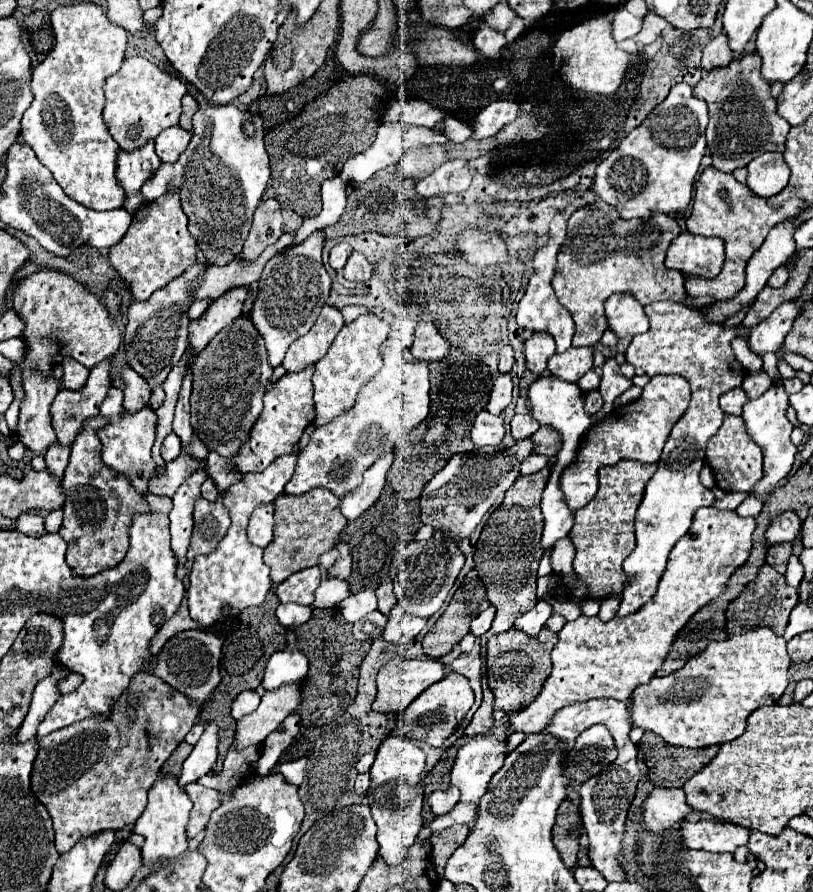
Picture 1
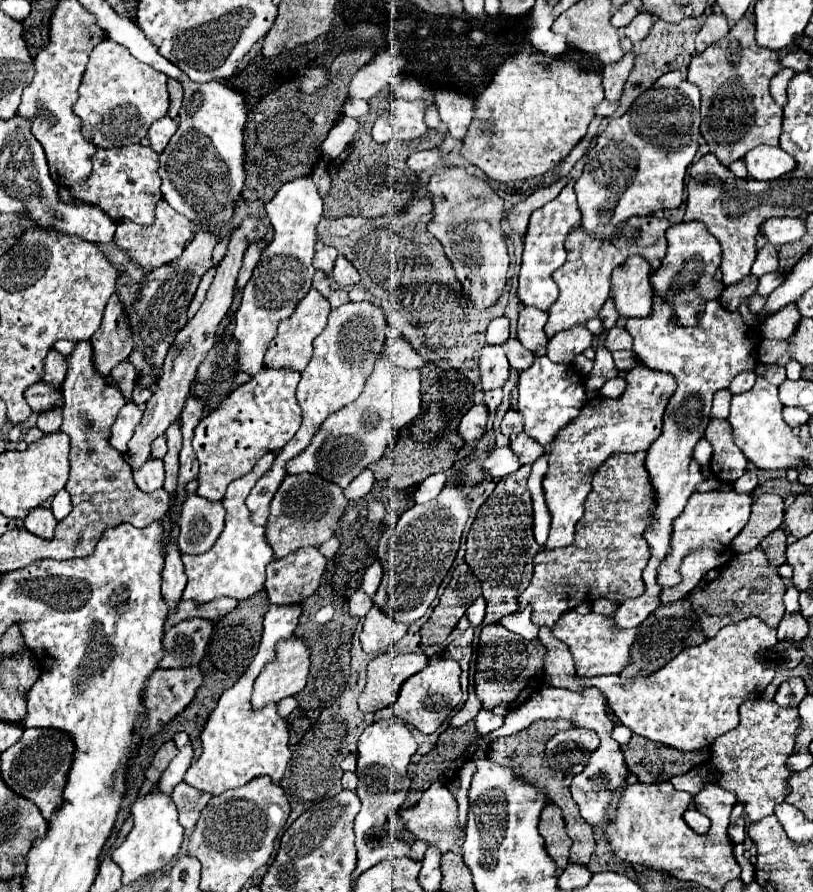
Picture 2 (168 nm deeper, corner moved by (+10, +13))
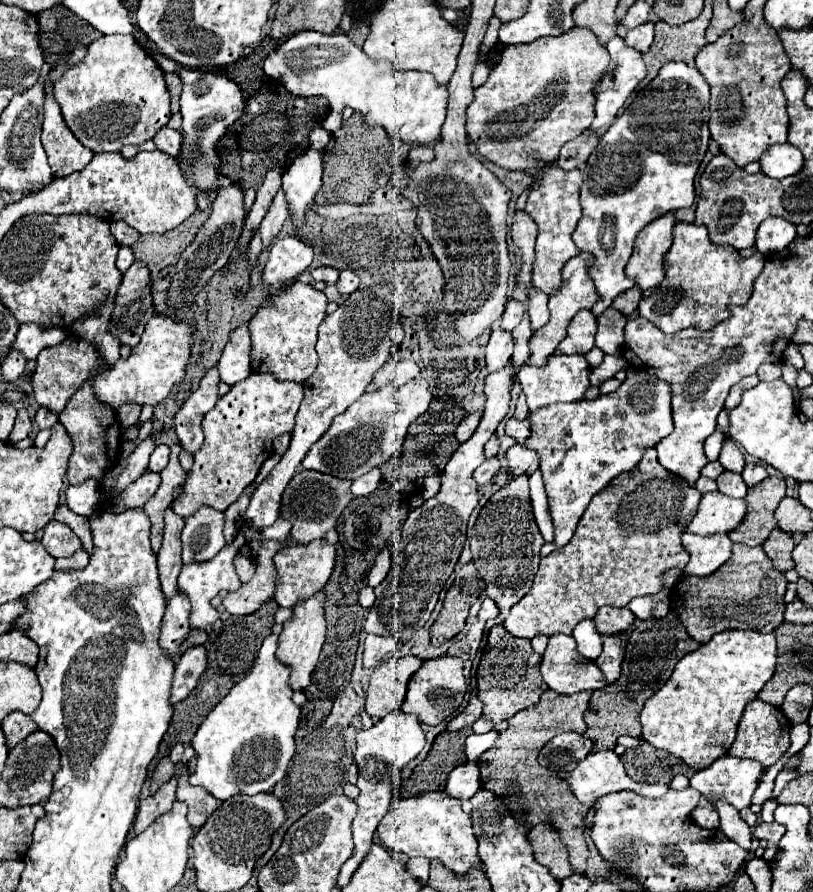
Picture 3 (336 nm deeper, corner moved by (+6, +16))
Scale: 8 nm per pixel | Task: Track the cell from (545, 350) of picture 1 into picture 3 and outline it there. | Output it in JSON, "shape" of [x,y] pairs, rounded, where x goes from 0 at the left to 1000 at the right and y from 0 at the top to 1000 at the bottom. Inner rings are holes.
{"shape":[[[662,323],[652,325],[652,332],[649,332],[649,352],[652,352],[652,359],[654,359],[654,370],[667,368],[674,361],[674,357],[677,357],[674,332],[669,327],[664,327]]]}

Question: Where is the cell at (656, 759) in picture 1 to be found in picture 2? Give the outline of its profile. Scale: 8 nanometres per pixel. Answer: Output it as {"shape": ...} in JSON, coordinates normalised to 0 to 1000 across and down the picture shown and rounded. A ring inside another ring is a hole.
{"shape":[[[782,822],[770,835],[765,835],[765,844],[770,849],[772,862],[790,878],[822,876],[829,869],[839,869],[851,860],[861,858],[859,853],[873,851],[873,840],[841,844],[827,837],[817,837],[814,833],[802,833]]]}

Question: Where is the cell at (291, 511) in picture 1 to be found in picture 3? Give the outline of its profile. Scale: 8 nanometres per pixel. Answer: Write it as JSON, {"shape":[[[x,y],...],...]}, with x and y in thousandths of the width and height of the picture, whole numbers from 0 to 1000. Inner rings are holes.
{"shape":[[[386,527],[367,529],[357,538],[347,556],[347,581],[352,581],[359,587],[357,603],[364,605],[367,610],[379,610],[389,603],[399,603],[401,596],[413,590],[413,583],[418,581],[421,572],[435,558],[431,545],[433,545],[431,538],[418,538],[396,529],[386,529]]]}

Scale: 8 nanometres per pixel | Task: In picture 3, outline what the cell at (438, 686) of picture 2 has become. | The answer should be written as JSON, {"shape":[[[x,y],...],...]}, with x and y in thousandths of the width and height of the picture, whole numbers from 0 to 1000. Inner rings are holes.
{"shape":[[[541,735],[534,740],[524,740],[512,753],[512,758],[507,758],[507,762],[502,765],[502,778],[494,789],[494,796],[502,800],[512,800],[514,807],[526,814],[539,814],[546,807],[556,805],[573,778],[573,762],[568,749],[568,738]]]}

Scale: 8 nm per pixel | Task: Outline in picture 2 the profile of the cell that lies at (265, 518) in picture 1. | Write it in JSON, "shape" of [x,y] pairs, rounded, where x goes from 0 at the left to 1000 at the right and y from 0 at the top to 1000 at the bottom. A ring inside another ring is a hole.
{"shape":[[[431,337],[416,346],[408,346],[401,369],[386,380],[386,398],[384,398],[381,407],[376,409],[371,425],[367,429],[364,445],[367,445],[367,454],[371,459],[371,476],[369,476],[367,485],[362,488],[362,492],[347,501],[347,506],[342,508],[342,512],[337,517],[337,524],[312,544],[312,548],[308,550],[308,555],[303,559],[310,586],[327,589],[332,562],[352,533],[349,519],[354,515],[359,515],[362,510],[367,510],[381,497],[386,483],[396,476],[396,472],[406,463],[433,452],[445,441],[448,427],[455,420],[460,405],[472,389],[472,382],[475,382],[472,367],[475,367],[472,351],[453,337],[445,337],[445,340]]]}

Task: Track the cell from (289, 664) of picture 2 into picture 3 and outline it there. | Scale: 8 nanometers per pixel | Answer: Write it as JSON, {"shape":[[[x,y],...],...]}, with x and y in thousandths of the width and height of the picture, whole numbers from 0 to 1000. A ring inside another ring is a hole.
{"shape":[[[394,661],[386,668],[381,668],[379,673],[371,673],[369,677],[364,677],[359,693],[354,697],[349,697],[349,706],[342,717],[339,735],[344,742],[359,747],[359,760],[357,760],[359,774],[374,774],[381,769],[381,758],[391,744],[391,733],[394,733],[394,726],[396,726],[399,713],[401,713],[399,682],[401,682],[401,666]]]}

